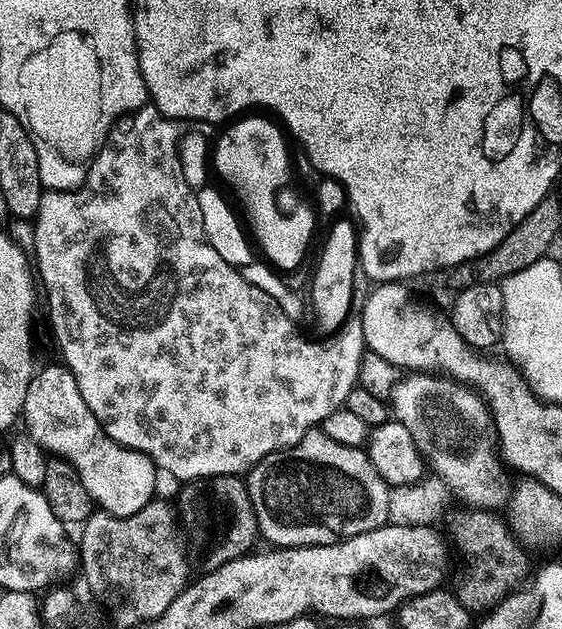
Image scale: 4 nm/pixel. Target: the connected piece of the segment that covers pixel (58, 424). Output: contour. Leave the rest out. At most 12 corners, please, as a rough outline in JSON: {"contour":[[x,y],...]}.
{"contour":[[64,365],[39,366],[25,434],[101,510],[140,513],[158,468],[104,433]]}

